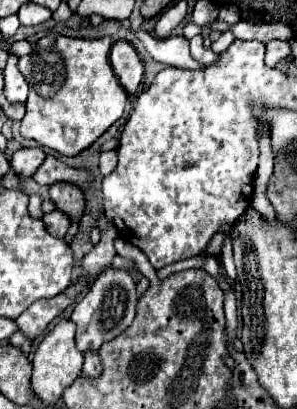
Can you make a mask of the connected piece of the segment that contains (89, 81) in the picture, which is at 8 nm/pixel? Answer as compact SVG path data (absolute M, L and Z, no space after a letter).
M61 34L43 36L31 50L31 54L19 60L19 70L29 82L29 98L27 98L27 114L21 120L21 136L39 142L41 146L53 148L63 156L77 156L85 148L89 148L113 122L117 122L125 110L127 92L117 80L111 62L109 50L113 42L111 38L67 38Z

